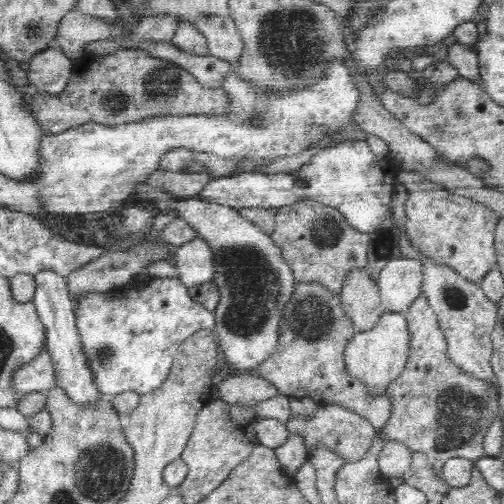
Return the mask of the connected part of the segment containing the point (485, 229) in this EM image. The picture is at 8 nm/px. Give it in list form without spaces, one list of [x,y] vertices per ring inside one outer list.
[[[441,188],[436,201],[430,192],[410,192],[404,213],[404,234],[422,255],[452,267],[470,282],[479,283],[496,267],[495,228],[499,217],[487,206]]]

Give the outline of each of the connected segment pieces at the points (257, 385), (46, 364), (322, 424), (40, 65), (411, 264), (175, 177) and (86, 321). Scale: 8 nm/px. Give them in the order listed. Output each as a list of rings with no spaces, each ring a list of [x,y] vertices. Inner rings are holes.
[[[237,372],[219,384],[219,398],[230,404],[257,405],[260,401],[278,396],[276,385],[255,372]]]
[[[46,350],[12,374],[12,389],[18,396],[30,392],[46,392],[52,388],[56,388],[56,373],[54,373],[52,357]]]
[[[321,403],[314,416],[294,416],[293,414],[284,422],[288,427],[290,435],[300,435],[304,437],[306,450],[313,449],[316,445],[324,445],[328,449],[344,457],[344,461],[352,462],[360,460],[373,445],[373,440],[377,434],[377,429],[367,418],[352,412],[339,404]]]
[[[55,48],[36,53],[24,66],[29,84],[52,95],[65,90],[75,69],[73,60],[61,49]]]
[[[398,257],[380,270],[376,281],[383,309],[404,314],[422,293],[422,263],[419,260]]]
[[[156,169],[147,176],[146,184],[166,190],[175,198],[190,198],[198,195],[209,184],[210,179],[207,172],[179,173]]]
[[[177,275],[175,277],[153,277],[148,284],[136,286],[136,292],[122,294],[120,291],[87,292],[75,302],[75,323],[80,333],[81,347],[87,365],[93,374],[93,382],[102,395],[119,395],[136,391],[139,395],[156,390],[169,375],[175,354],[181,344],[200,330],[215,330],[215,316],[198,304]]]

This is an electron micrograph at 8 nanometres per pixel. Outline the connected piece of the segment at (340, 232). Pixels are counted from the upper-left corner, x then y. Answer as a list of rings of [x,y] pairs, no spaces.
[[[302,201],[277,209],[275,229],[271,239],[282,249],[284,260],[293,270],[295,282],[317,282],[333,294],[341,294],[344,280],[352,268],[365,268],[368,264],[367,250],[369,247],[368,233],[359,232],[349,226],[343,216],[335,209],[316,201]]]

